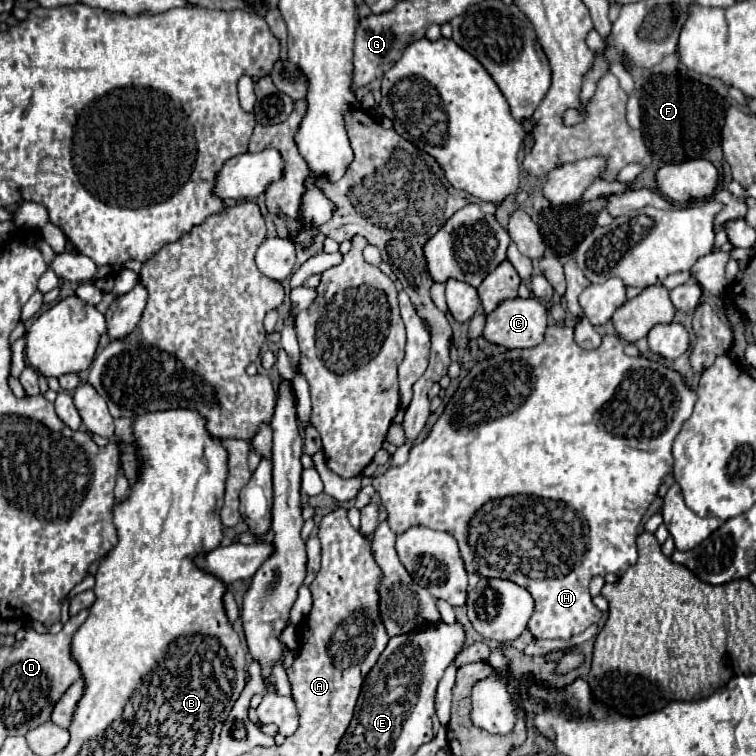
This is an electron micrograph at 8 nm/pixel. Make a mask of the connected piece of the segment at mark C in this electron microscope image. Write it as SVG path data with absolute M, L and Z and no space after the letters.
M534 296L526 300L512 298L512 300L504 300L492 314L486 316L486 328L482 336L488 342L504 346L504 348L532 348L544 340L546 326L548 326L548 310L544 302L536 300Z

